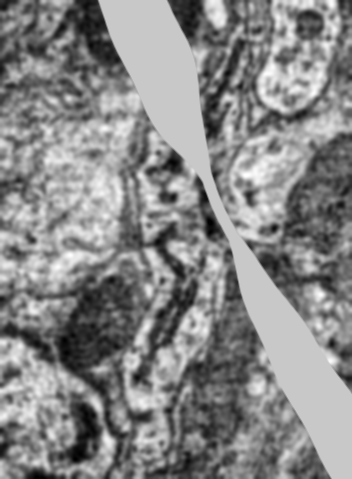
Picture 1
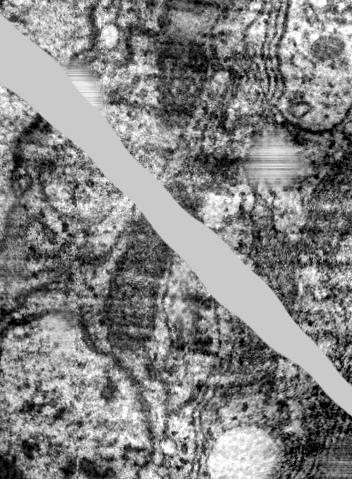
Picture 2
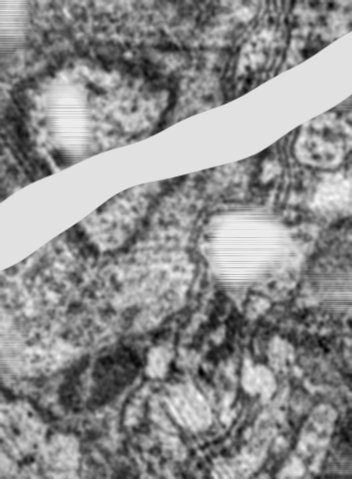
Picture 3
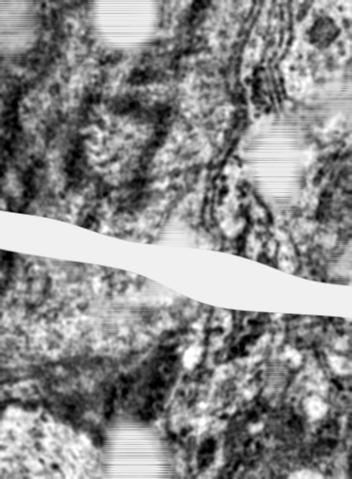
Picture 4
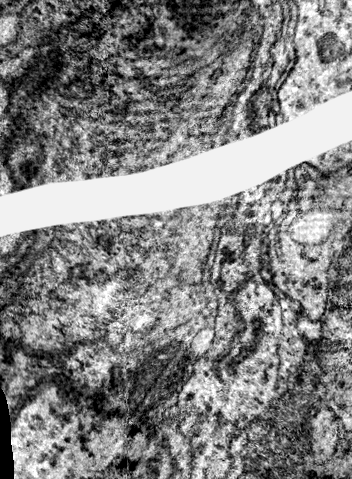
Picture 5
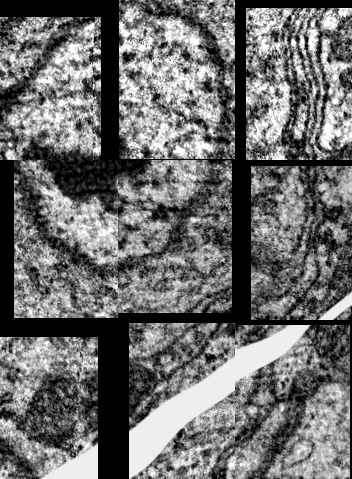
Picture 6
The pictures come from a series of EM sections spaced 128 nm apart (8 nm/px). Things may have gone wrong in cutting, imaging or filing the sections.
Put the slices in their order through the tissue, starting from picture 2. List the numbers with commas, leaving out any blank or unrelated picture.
2, 1, 5, 4, 3, 6

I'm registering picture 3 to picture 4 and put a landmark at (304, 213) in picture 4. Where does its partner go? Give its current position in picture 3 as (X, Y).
(287, 272)

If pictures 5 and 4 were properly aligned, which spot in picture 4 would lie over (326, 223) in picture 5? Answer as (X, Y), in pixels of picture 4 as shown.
(316, 158)

